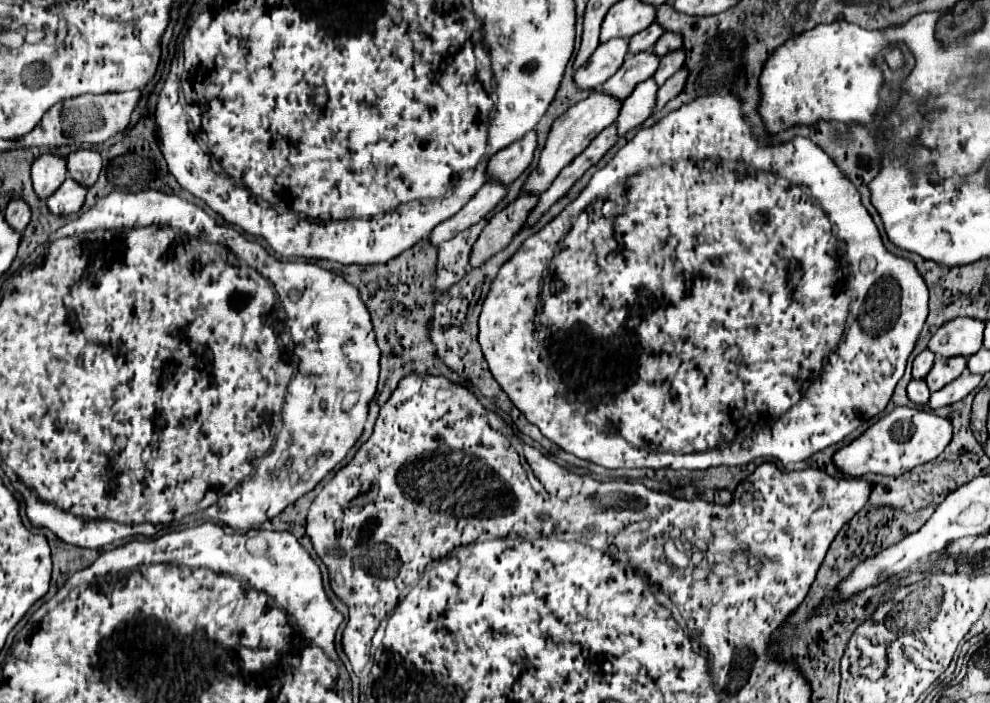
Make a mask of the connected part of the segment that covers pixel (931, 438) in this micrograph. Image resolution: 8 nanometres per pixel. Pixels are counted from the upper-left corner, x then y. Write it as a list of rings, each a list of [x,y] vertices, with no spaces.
[[[896,408],[888,416],[872,424],[864,434],[860,434],[848,446],[836,450],[832,462],[844,476],[852,476],[852,478],[860,478],[864,474],[900,476],[912,470],[914,466],[938,458],[950,440],[952,440],[950,420],[918,408]]]

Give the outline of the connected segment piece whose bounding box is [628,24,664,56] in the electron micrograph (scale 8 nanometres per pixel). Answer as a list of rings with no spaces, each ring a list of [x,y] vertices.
[[[652,24],[650,28],[642,30],[640,34],[632,36],[628,40],[628,54],[640,54],[640,52],[646,52],[648,48],[652,48],[652,44],[656,44],[656,40],[664,34],[662,28],[656,28],[656,24]]]

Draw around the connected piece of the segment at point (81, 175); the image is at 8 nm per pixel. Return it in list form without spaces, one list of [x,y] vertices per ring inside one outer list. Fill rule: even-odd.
[[[82,148],[82,150],[68,154],[66,168],[68,168],[68,176],[72,180],[76,180],[84,188],[90,188],[98,180],[98,174],[102,170],[102,160],[100,160],[98,152]]]

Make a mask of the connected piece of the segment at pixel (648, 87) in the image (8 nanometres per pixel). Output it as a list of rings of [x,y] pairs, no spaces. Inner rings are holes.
[[[650,78],[640,82],[634,92],[622,102],[618,118],[616,118],[616,130],[620,132],[618,136],[624,136],[628,130],[640,126],[652,112],[652,100],[656,100],[658,86]]]

